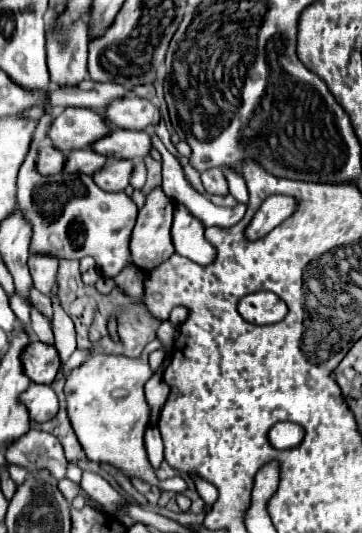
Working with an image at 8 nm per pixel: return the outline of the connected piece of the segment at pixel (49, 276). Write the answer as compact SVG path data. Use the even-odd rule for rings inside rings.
M31 255L29 261L29 271L33 277L33 285L37 291L43 295L51 295L51 289L55 285L55 273L59 261L55 257L45 257L45 255Z

